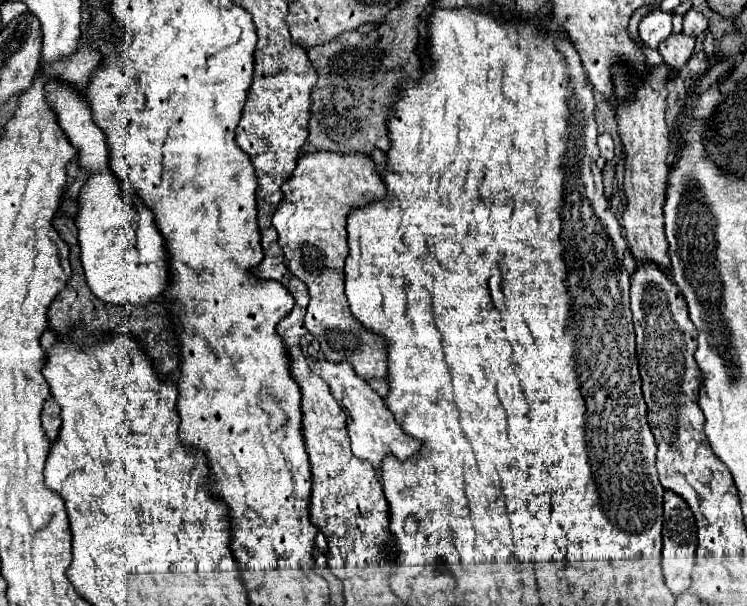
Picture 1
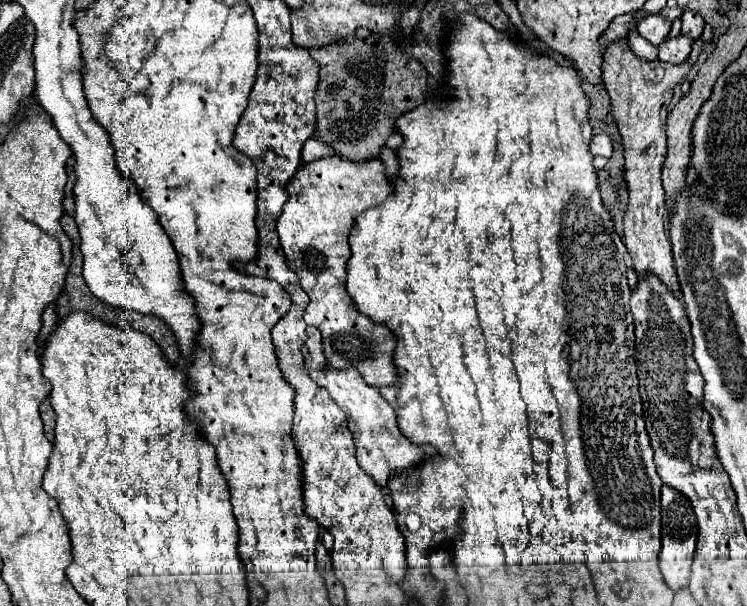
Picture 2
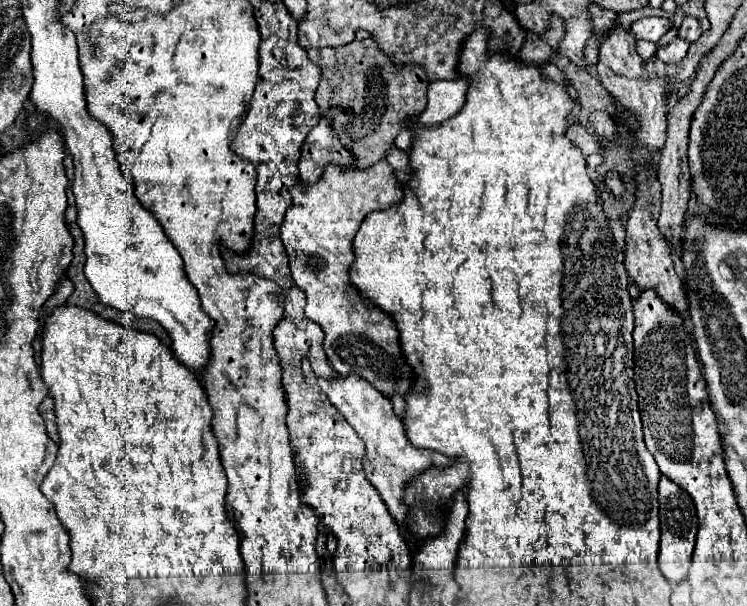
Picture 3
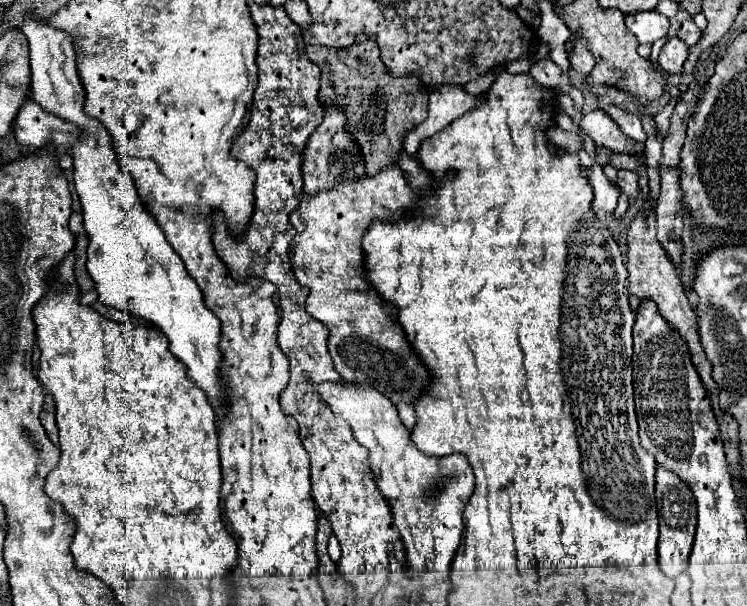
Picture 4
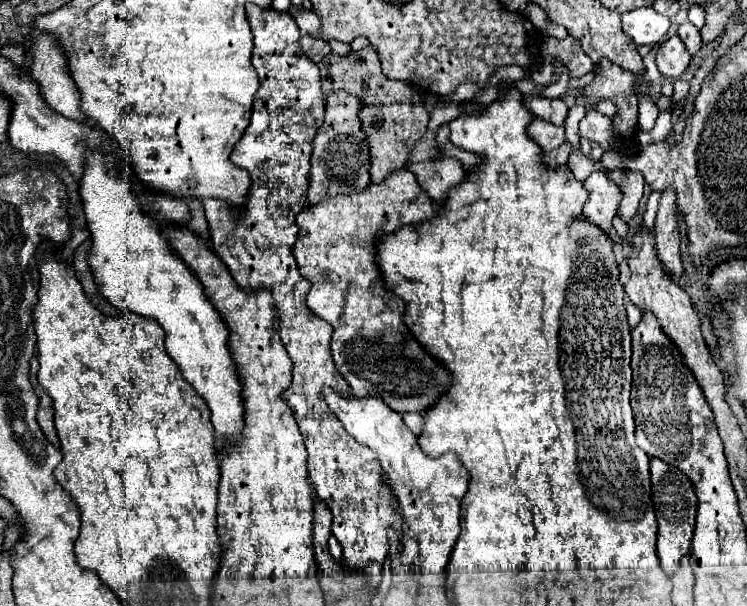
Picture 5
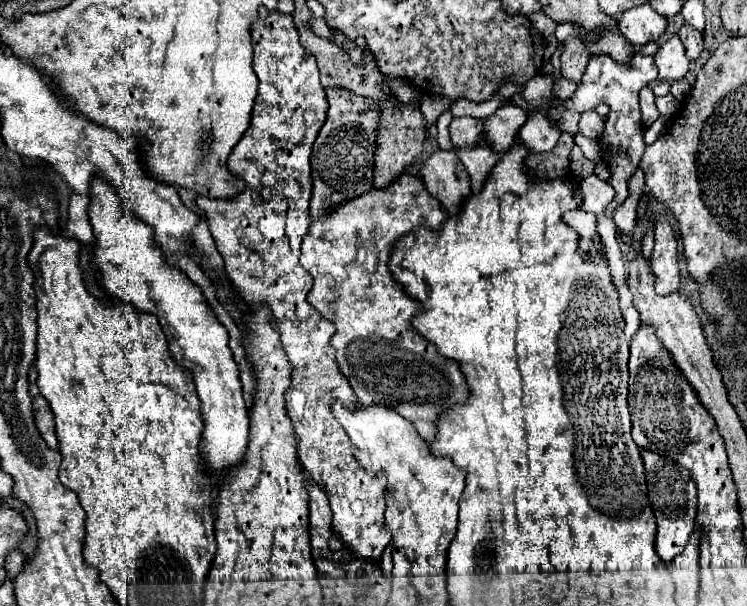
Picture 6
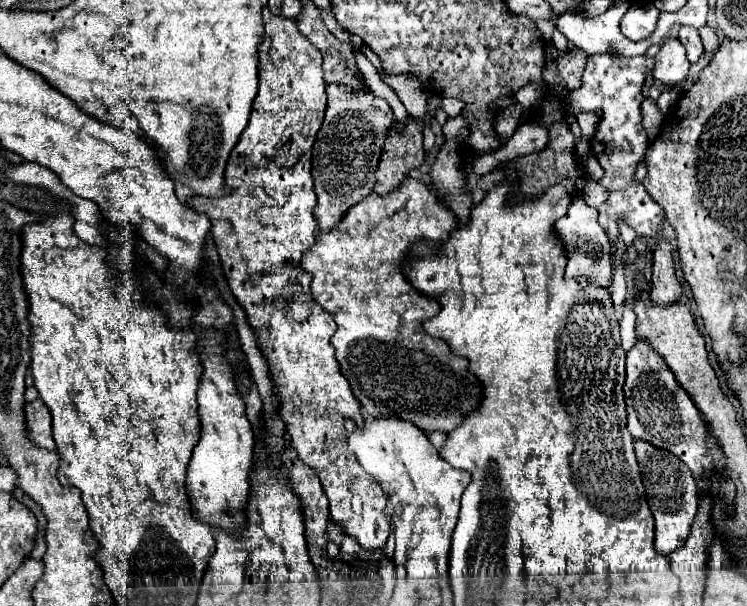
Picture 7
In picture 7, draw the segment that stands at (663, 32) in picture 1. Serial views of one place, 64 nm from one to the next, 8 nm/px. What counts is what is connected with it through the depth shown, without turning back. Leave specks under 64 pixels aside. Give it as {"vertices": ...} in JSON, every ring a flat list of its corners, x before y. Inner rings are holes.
{"vertices":[[632,4,628,12,622,16,620,30,632,42,650,38,652,32,656,30,658,14,660,12,652,4]]}

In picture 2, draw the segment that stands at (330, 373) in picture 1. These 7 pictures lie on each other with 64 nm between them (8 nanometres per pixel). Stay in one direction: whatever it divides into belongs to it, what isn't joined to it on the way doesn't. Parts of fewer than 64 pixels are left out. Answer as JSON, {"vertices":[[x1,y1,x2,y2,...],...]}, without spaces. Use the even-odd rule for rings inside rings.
{"vertices":[[326,366,320,372,320,384,330,392,332,400,348,414,348,430,354,438,356,448,356,460,358,464,380,484,386,488,388,476,392,472,402,472,404,468,410,468,428,456,434,456,436,450,432,446,418,446,410,442,396,424,394,408,380,396,380,392,368,384,364,384,360,372,356,368,332,368]]}

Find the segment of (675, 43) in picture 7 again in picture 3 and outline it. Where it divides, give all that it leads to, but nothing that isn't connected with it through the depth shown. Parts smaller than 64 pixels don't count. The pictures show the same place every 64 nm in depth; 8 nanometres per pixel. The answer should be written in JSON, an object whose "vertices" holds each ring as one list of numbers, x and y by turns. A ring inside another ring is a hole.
{"vertices":[[674,38,668,46,660,46,658,52,656,52,656,56,658,56,662,62,666,62,666,64,678,64,678,62,686,56,688,46,690,46,690,44,688,44,686,40]]}

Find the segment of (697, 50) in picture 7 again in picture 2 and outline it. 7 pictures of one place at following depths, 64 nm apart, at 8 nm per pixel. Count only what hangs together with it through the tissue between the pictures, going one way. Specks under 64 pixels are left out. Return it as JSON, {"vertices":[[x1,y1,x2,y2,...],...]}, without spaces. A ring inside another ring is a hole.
{"vertices":[[686,10,682,14,682,34,692,40,698,40,702,36,704,24,706,24,704,18,696,10]]}

